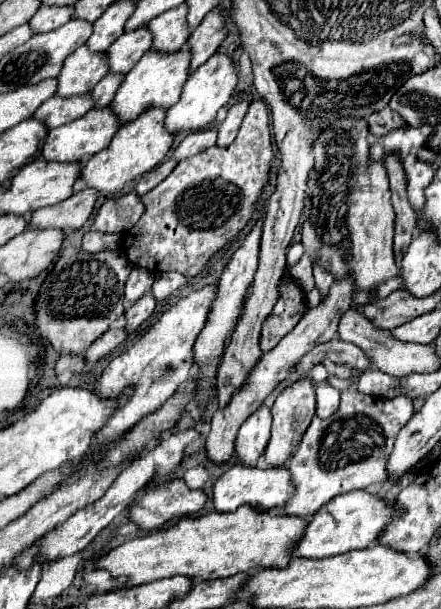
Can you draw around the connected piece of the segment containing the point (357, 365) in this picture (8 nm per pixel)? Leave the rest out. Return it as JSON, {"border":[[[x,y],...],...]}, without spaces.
{"border":[[[336,338],[336,340],[324,342],[324,344],[316,346],[314,350],[310,350],[302,358],[302,362],[296,366],[298,374],[306,374],[314,364],[322,362],[324,358],[328,358],[328,360],[332,360],[336,364],[346,364],[354,372],[364,372],[368,368],[368,364],[370,364],[370,360],[364,356],[364,352],[358,346]]]}

